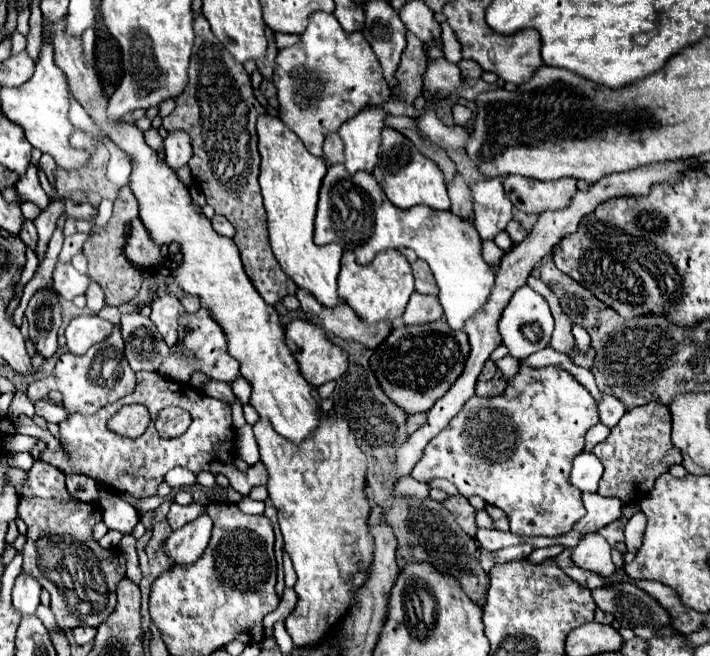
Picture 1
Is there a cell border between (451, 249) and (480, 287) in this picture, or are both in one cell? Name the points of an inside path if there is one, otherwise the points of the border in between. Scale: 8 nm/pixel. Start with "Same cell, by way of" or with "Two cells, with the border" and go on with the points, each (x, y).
Same cell, by way of (463, 270)

